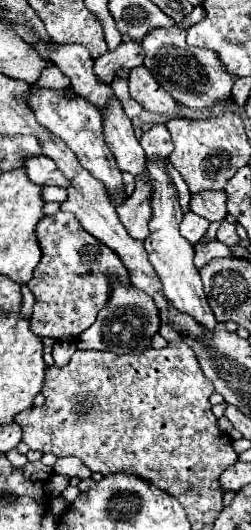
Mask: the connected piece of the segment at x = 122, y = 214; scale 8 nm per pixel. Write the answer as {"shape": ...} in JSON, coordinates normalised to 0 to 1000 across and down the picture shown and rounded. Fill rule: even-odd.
{"shape":[[[590,328],[574,336],[542,336],[542,358],[526,362],[486,389],[462,392],[486,426],[542,453],[574,453],[590,445],[590,415],[598,415],[598,366],[606,351]]]}

